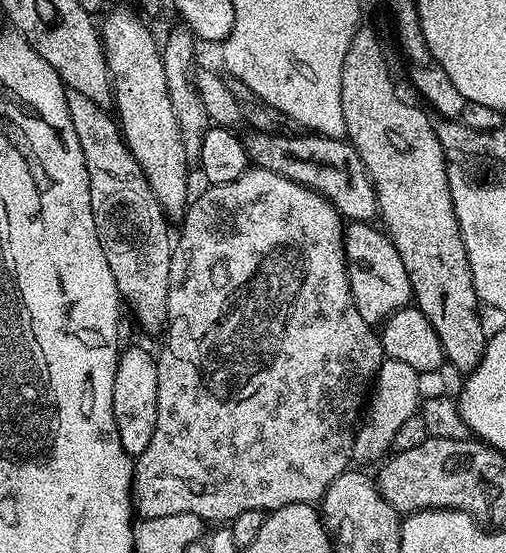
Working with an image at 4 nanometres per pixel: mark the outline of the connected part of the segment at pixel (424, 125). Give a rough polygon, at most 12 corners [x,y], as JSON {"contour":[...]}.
{"contour":[[367,25],[342,65],[347,142],[461,373],[482,304],[429,113]]}

